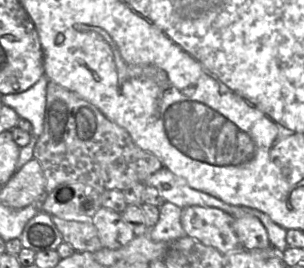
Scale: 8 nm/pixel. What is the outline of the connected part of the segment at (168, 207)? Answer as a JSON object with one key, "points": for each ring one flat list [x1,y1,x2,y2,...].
{"points":[[165,201,159,208,160,215,156,225,149,228,148,236,155,242,172,242,187,236,181,223,182,209]]}

